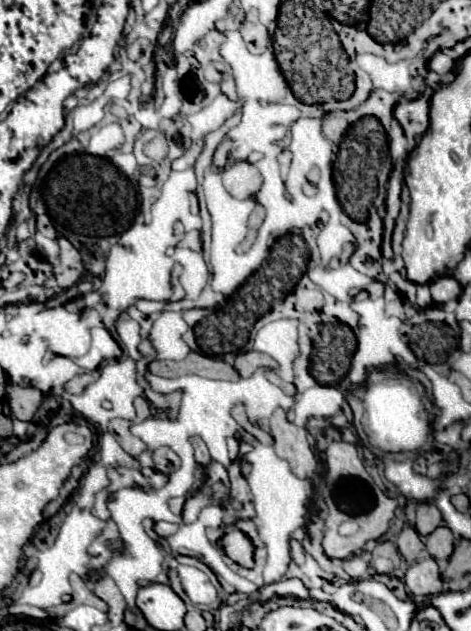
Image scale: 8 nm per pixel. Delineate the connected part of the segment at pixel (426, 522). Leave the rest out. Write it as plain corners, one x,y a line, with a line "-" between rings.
421,503
417,507
417,521
415,521
415,529
421,533
421,535
427,535
431,533
435,527
439,527
443,523
443,517
441,517
441,511
437,509
437,505
433,503

